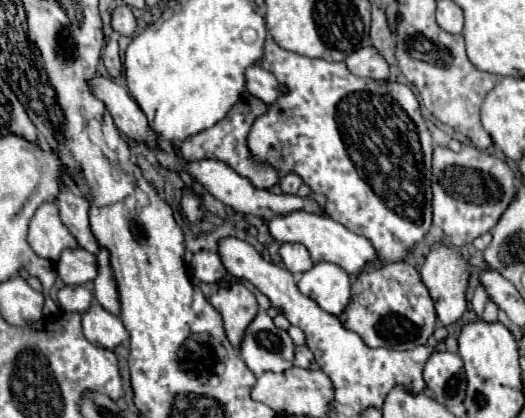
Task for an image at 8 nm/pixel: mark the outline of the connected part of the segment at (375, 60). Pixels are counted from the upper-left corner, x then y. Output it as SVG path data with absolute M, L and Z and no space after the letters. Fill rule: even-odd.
M361 47L353 55L347 57L347 69L353 75L359 77L371 77L371 79L387 79L389 67L387 61L377 53L373 47Z

